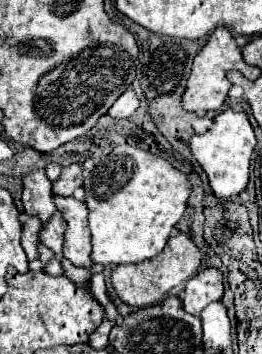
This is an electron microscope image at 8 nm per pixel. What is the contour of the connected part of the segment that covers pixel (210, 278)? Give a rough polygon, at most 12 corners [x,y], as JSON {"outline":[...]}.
{"outline":[[220,269],[198,271],[184,289],[184,309],[200,315],[224,295]]}

